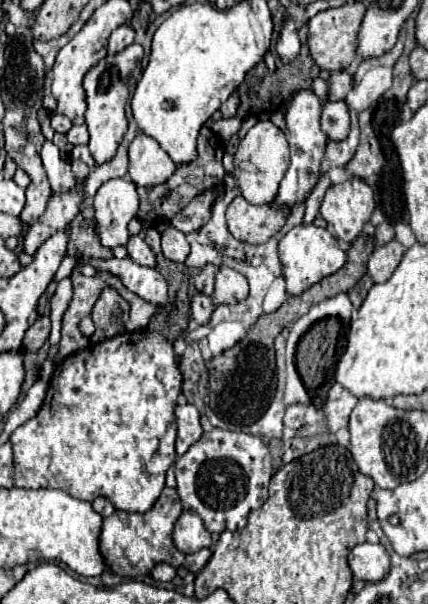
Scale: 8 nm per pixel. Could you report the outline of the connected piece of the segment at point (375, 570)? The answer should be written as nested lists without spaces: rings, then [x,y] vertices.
[[[361,543],[349,553],[349,567],[353,579],[381,581],[389,573],[389,553],[381,543]]]

